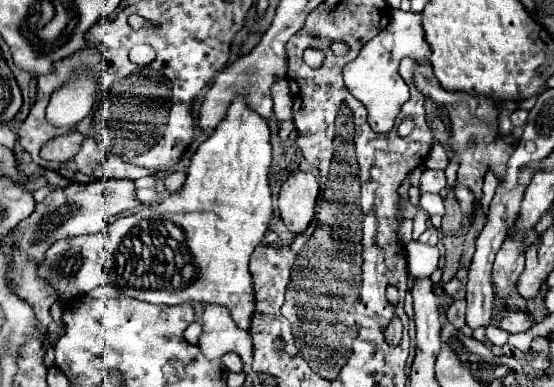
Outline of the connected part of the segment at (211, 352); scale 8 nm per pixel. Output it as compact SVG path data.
M209 304L205 308L199 348L209 360L217 360L225 352L237 352L247 366L253 364L253 342L249 330L241 330L231 318L231 312L221 304Z

